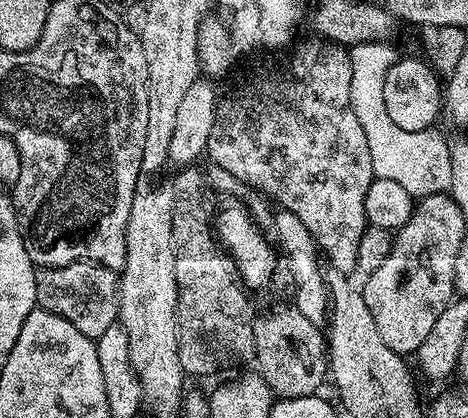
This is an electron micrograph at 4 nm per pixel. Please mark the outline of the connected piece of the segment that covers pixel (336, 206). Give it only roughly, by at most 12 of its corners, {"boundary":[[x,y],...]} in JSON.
{"boundary":[[350,49],[222,95],[205,151],[357,272],[375,177]]}

